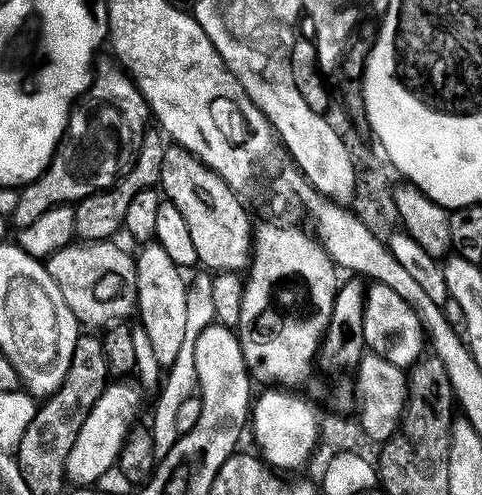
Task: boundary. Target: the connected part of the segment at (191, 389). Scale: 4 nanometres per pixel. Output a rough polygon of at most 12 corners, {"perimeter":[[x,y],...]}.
{"perimeter":[[214,276],[188,282],[185,334],[149,423],[158,462],[180,433],[177,411],[198,388],[194,345],[215,315]]}

